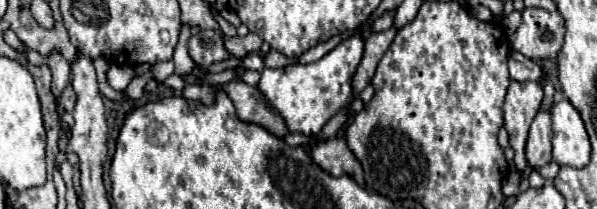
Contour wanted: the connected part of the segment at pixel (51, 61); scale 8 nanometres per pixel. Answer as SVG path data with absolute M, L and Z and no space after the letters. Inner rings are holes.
M58 52L50 54L50 56L46 58L46 64L48 64L50 70L52 70L52 94L54 94L56 110L58 110L60 116L62 116L64 110L62 110L62 106L58 104L58 96L64 92L64 88L66 88L68 82L70 82L70 66L68 66L68 62L66 62Z

